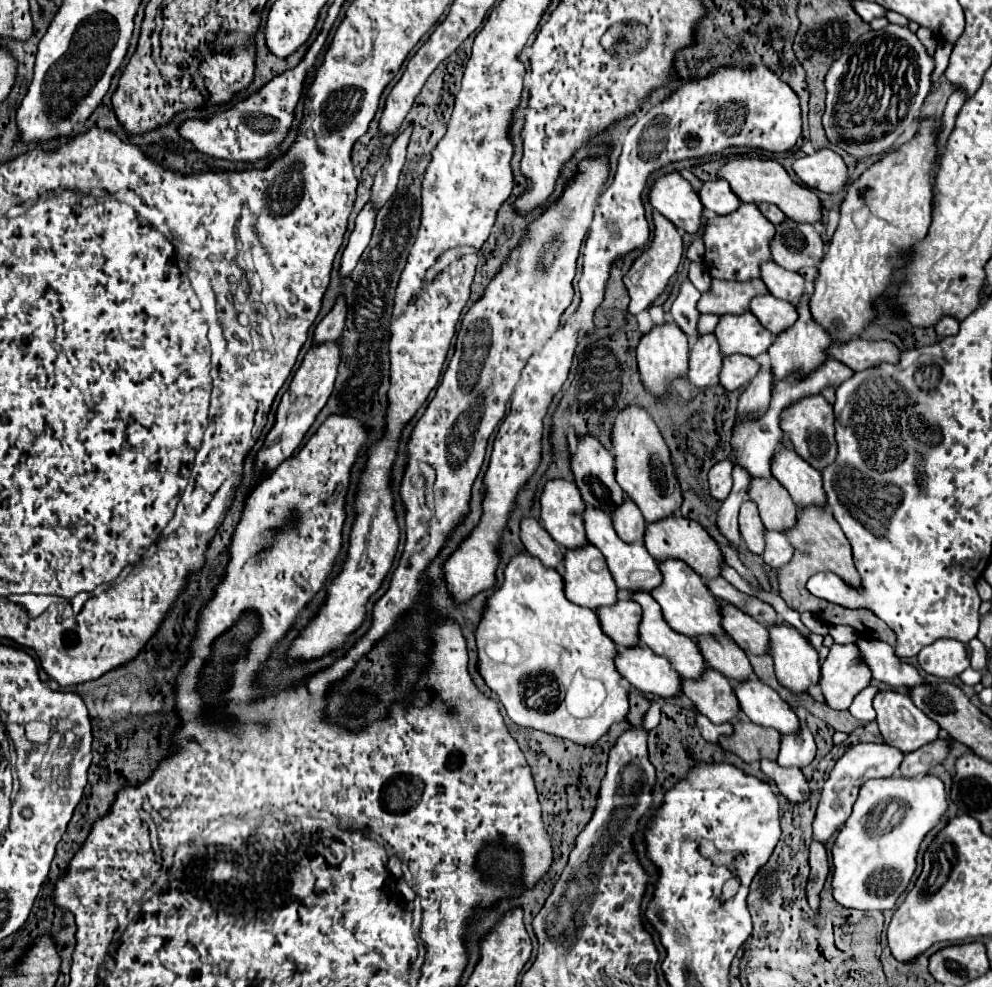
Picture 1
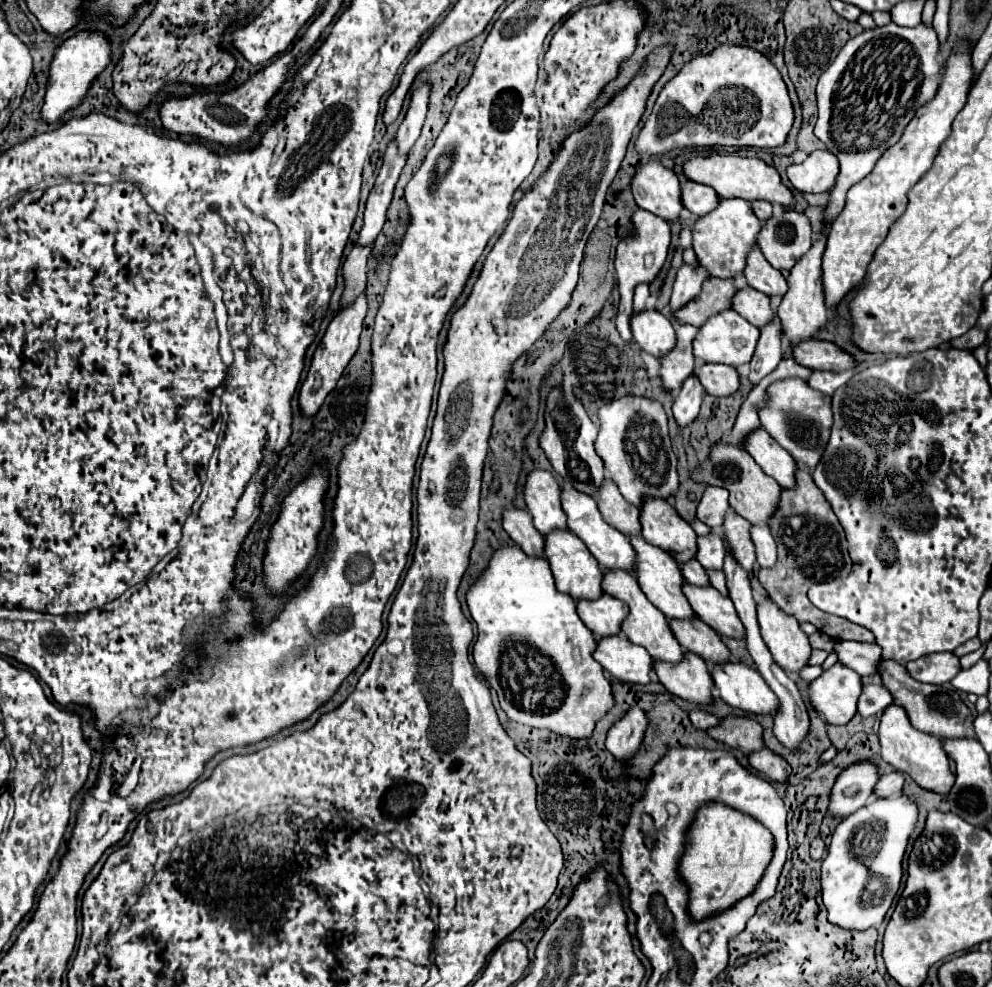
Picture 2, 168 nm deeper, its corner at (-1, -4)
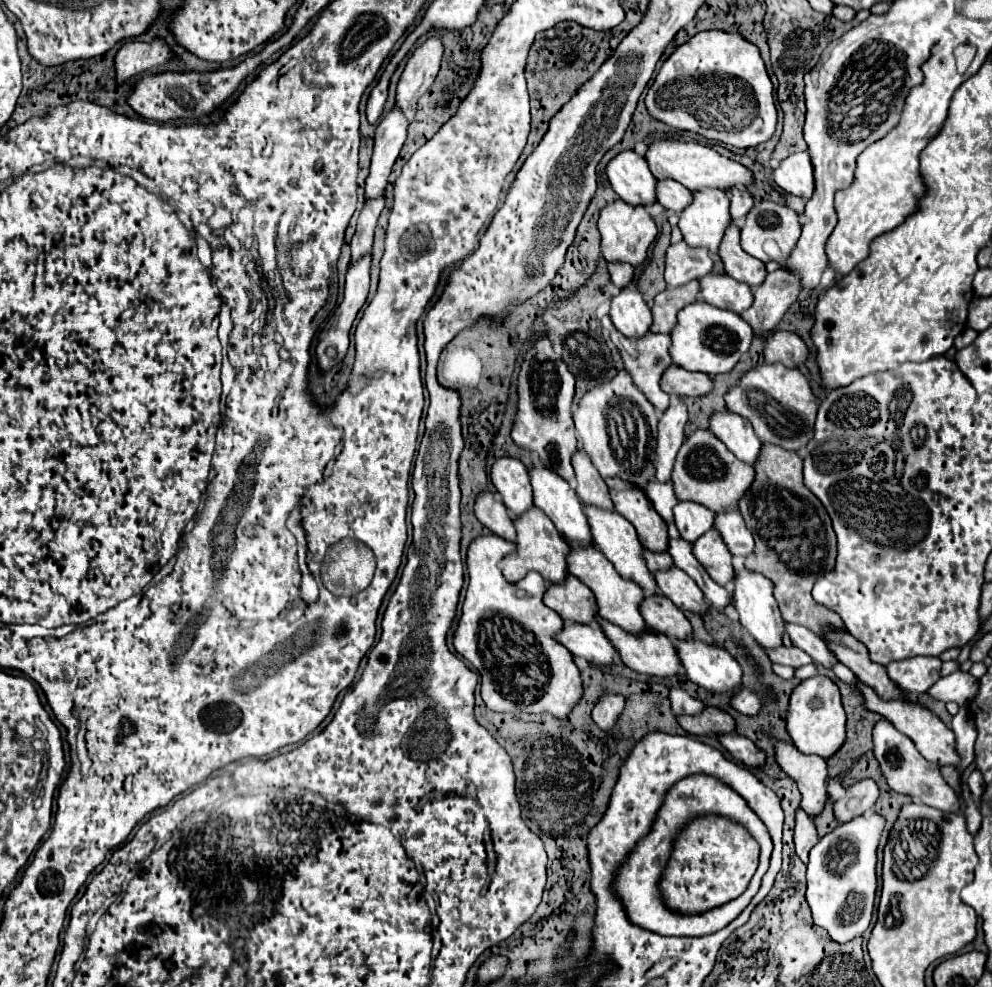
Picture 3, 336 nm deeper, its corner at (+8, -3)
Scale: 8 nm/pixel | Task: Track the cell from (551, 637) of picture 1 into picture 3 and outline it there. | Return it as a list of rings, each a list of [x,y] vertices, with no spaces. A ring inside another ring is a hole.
[[[495,534],[479,536],[471,542],[467,552],[467,570],[469,570],[469,586],[463,602],[463,614],[453,638],[455,650],[469,660],[481,674],[481,698],[485,706],[493,712],[513,712],[523,710],[531,714],[551,714],[559,720],[567,718],[571,710],[583,698],[583,680],[581,672],[573,662],[571,652],[555,642],[555,634],[563,630],[563,620],[555,610],[547,608],[543,602],[543,594],[547,592],[547,582],[541,574],[529,572],[521,582],[507,582],[499,570],[499,562],[515,552],[515,544],[507,542]]]

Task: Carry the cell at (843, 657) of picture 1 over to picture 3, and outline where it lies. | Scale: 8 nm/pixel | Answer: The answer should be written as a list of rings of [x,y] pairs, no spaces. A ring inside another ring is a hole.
[[[813,676],[795,686],[789,700],[787,732],[793,744],[803,754],[817,754],[821,758],[833,756],[845,740],[845,710],[841,704],[839,686],[827,676]]]

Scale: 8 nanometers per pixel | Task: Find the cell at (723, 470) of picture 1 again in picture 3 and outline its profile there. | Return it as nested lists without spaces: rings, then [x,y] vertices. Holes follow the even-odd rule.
[[[679,502],[673,508],[675,524],[681,532],[681,538],[687,542],[695,542],[701,534],[705,534],[715,520],[715,512],[699,506],[695,502]]]

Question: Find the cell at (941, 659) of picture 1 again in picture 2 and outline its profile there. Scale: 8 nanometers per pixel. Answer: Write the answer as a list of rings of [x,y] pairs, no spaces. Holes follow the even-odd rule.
[[[946,651],[920,657],[906,665],[906,671],[910,673],[912,679],[934,685],[948,683],[960,669],[962,669],[960,659],[954,653],[946,653]]]

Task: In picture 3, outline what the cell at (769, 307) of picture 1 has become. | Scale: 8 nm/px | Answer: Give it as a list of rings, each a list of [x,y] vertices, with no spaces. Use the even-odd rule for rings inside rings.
[[[707,274],[699,278],[701,282],[701,300],[723,308],[731,310],[735,314],[743,314],[753,302],[753,292],[747,284],[733,280],[727,274]]]

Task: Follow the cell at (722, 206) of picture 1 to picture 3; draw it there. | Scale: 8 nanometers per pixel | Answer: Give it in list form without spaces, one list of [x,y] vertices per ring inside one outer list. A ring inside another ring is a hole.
[[[675,180],[657,182],[657,202],[675,214],[681,214],[691,204],[691,198],[693,192]]]

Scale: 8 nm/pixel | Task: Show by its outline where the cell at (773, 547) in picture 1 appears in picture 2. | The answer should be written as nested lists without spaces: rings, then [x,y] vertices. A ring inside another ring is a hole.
[[[752,525],[750,539],[756,547],[756,561],[760,567],[772,567],[776,563],[776,543],[766,525]]]

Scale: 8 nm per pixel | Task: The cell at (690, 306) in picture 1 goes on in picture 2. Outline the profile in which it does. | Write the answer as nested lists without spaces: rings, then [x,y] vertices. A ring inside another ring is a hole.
[[[682,263],[678,273],[676,273],[676,281],[674,281],[674,291],[672,291],[672,299],[670,299],[670,313],[676,311],[676,307],[682,307],[684,303],[688,303],[688,299],[694,299],[700,293],[700,287],[704,283],[704,279],[708,279],[710,273],[706,267],[702,267],[700,263]]]

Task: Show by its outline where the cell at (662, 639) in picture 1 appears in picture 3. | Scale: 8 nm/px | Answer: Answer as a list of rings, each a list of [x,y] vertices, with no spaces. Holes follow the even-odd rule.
[[[573,548],[569,558],[567,558],[567,564],[569,564],[569,572],[573,576],[577,576],[585,586],[589,586],[597,598],[597,604],[599,604],[599,616],[611,624],[617,624],[619,628],[631,632],[631,634],[641,634],[645,632],[647,624],[641,616],[641,602],[645,598],[643,590],[635,584],[635,582],[629,582],[629,580],[623,580],[617,570],[613,568],[613,564],[603,556],[601,550],[597,548]]]

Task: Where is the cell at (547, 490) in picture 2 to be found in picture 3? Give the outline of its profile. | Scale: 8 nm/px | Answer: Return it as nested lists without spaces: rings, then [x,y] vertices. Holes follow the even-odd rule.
[[[499,458],[491,468],[491,482],[513,516],[533,508],[533,490],[529,468],[517,458]]]

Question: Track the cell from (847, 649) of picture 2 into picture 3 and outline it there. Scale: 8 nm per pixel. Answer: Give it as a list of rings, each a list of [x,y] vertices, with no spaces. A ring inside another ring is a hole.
[[[787,624],[787,634],[791,636],[795,646],[805,650],[813,658],[813,662],[817,662],[829,670],[833,668],[833,664],[837,664],[837,658],[829,652],[829,646],[825,646],[825,640],[819,638],[817,634],[813,634],[811,630],[807,630],[805,626]]]

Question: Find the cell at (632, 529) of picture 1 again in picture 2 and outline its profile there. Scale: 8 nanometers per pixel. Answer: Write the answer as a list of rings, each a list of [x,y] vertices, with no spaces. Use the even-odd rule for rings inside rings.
[[[604,479],[596,493],[598,509],[606,523],[620,529],[624,535],[640,535],[640,509],[628,503],[612,479]]]

